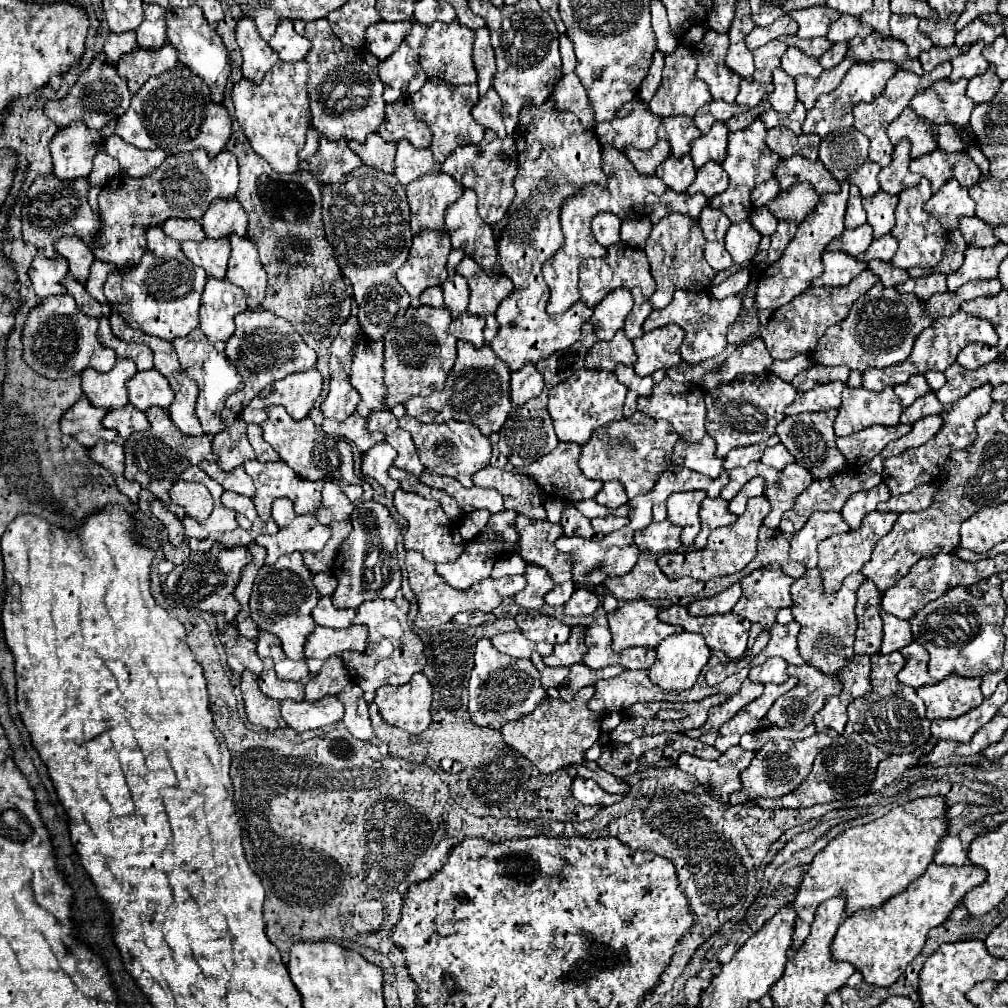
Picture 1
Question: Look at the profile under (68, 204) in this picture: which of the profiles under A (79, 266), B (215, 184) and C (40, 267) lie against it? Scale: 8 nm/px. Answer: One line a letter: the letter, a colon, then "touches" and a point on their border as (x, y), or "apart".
A: touches (68, 235)
B: touches (100, 227)
C: touches (46, 256)

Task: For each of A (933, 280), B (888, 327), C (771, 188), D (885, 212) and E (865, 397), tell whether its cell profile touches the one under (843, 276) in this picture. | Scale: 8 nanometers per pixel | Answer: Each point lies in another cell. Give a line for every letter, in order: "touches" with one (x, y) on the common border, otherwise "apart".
A: apart
B: apart
C: apart
D: apart
E: apart

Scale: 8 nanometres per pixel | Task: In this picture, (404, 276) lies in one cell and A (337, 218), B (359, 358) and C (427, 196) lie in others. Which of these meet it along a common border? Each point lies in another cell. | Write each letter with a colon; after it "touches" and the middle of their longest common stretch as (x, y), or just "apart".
A: touches (399, 281)
B: apart
C: touches (428, 228)

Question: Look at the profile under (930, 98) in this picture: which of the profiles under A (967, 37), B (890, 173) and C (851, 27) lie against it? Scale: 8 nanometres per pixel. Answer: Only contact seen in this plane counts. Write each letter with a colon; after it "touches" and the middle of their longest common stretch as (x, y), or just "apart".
A: apart
B: apart
C: apart

